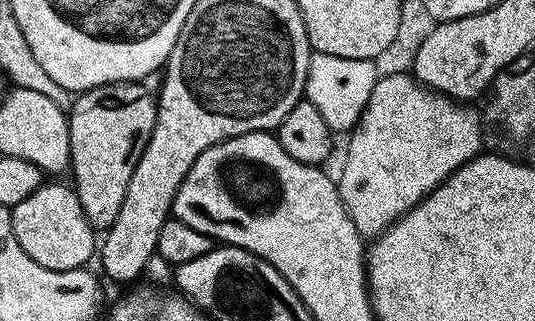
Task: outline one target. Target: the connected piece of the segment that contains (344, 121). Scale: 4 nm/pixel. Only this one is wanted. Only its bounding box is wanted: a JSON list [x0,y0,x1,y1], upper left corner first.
[304,53,380,133]

